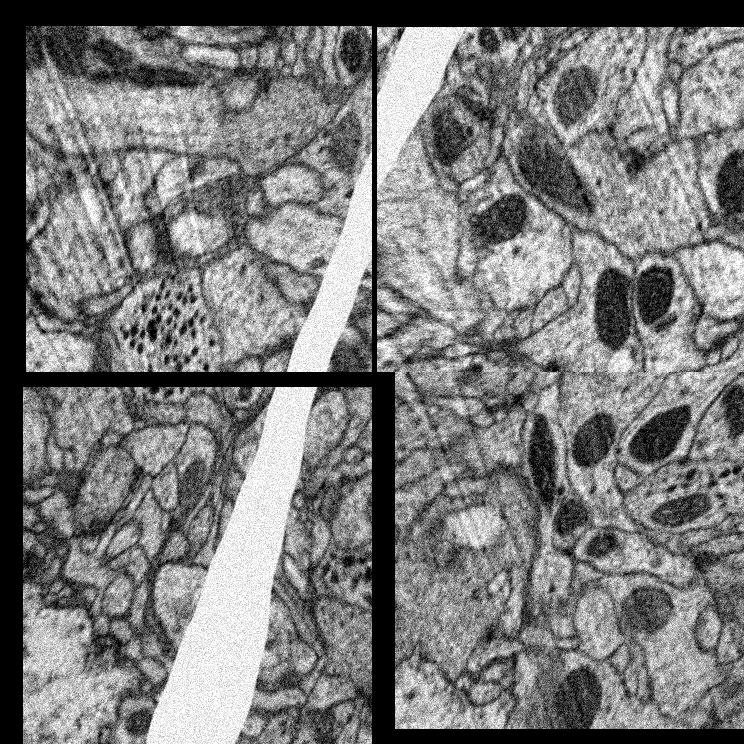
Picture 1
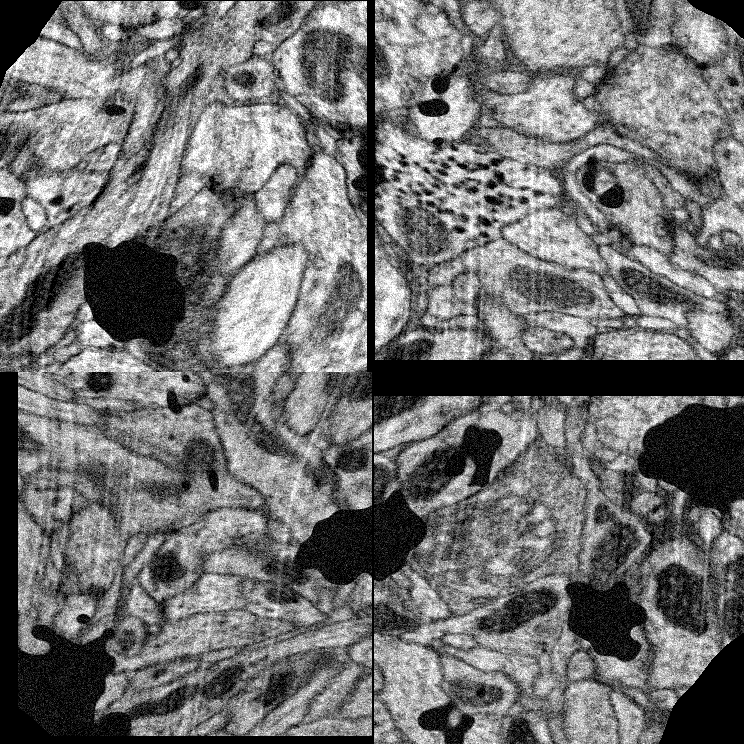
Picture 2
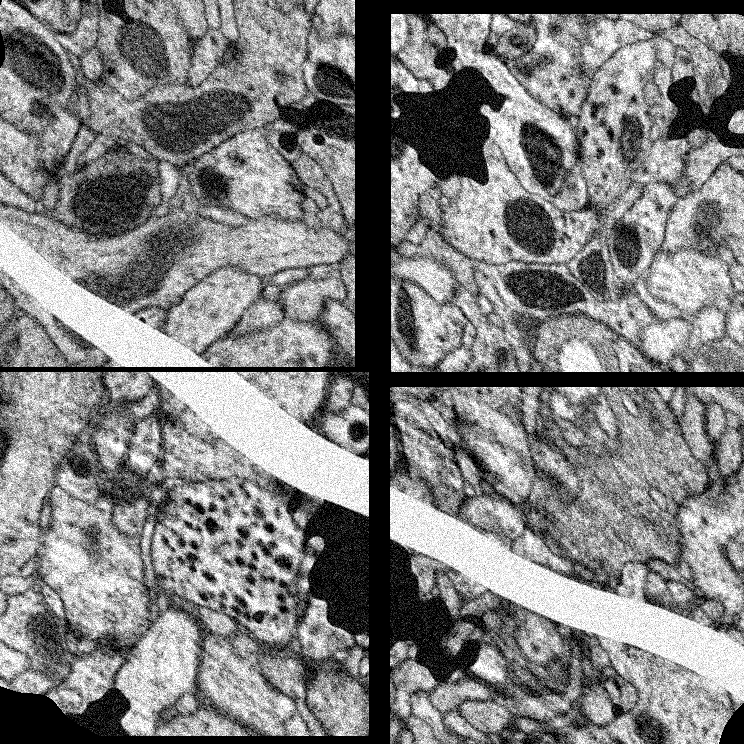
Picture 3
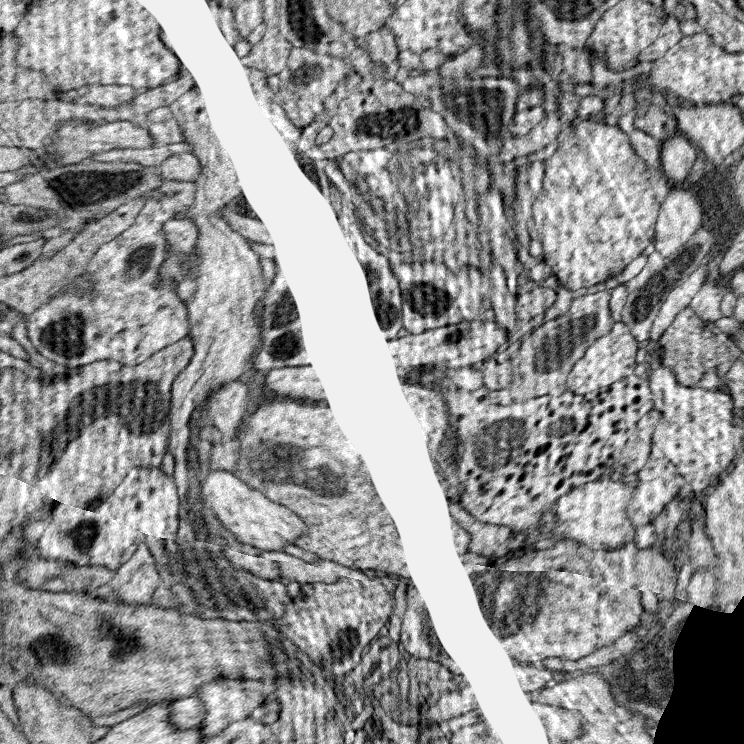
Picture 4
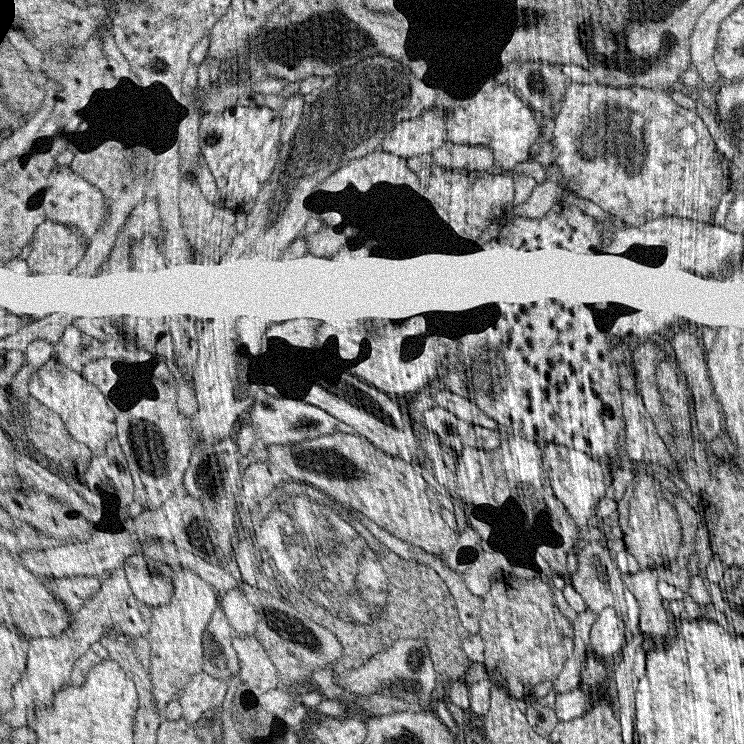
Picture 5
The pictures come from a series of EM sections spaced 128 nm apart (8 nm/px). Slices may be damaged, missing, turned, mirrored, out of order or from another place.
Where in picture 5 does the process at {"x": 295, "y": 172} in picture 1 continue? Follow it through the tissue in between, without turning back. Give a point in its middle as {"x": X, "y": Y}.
{"x": 427, "y": 135}

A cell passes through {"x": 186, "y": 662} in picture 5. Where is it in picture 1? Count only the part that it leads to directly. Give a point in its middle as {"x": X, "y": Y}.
{"x": 592, "y": 619}

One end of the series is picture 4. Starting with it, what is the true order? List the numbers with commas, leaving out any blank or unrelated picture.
4, 2, 5, 3, 1

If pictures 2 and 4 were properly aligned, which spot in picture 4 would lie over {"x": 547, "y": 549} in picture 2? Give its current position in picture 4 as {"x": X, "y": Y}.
{"x": 443, "y": 153}

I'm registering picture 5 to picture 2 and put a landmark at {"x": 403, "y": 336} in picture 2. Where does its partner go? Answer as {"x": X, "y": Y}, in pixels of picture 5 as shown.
{"x": 372, "y": 391}

